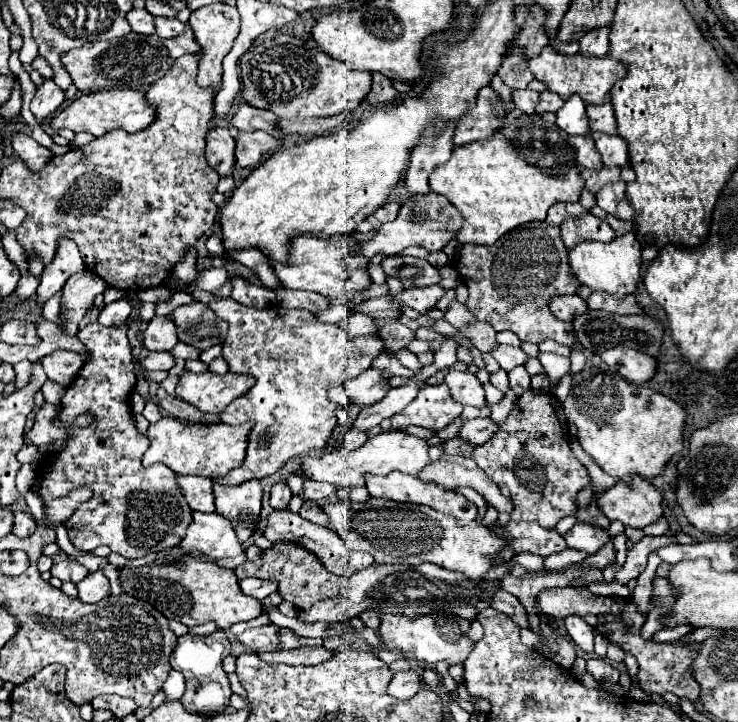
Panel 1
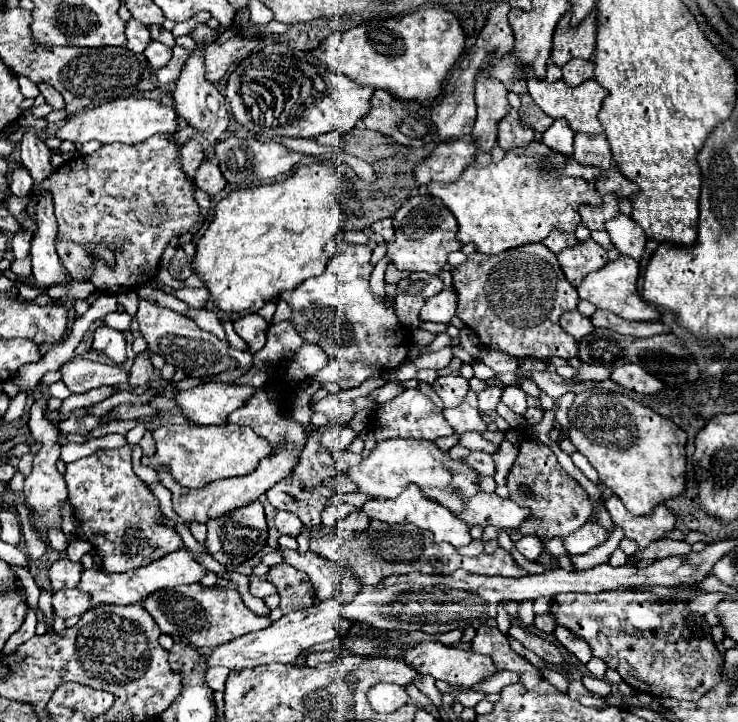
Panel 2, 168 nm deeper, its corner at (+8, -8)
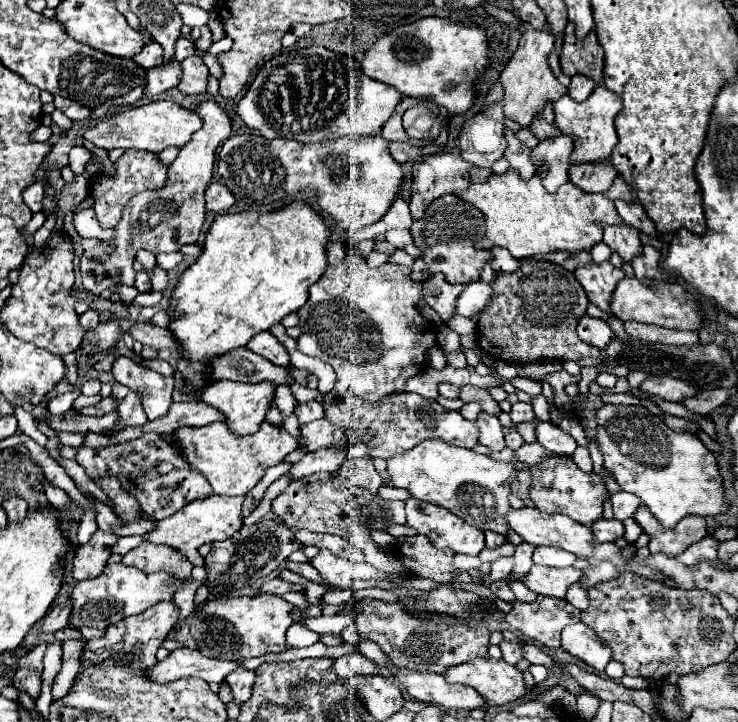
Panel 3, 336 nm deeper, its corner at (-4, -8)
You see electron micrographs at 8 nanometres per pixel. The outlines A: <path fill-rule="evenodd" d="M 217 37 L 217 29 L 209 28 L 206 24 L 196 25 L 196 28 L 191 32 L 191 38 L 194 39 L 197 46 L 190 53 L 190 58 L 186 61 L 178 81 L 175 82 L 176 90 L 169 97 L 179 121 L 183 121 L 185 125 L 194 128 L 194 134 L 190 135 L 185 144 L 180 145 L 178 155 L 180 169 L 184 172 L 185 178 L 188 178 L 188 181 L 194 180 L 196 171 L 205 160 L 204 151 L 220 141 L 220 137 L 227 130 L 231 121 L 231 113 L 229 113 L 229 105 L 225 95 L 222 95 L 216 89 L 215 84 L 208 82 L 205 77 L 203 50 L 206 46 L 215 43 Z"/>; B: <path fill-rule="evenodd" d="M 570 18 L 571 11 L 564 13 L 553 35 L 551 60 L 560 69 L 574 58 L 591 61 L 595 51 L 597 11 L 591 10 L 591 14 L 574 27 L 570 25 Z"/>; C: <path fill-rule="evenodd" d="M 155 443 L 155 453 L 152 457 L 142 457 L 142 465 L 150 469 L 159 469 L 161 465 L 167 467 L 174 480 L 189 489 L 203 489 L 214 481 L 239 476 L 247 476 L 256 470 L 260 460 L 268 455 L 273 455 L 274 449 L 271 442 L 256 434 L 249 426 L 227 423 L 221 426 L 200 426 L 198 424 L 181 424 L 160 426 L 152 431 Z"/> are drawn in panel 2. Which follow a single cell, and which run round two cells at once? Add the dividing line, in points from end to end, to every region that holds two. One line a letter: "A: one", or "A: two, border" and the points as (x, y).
A: one
B: one
C: one

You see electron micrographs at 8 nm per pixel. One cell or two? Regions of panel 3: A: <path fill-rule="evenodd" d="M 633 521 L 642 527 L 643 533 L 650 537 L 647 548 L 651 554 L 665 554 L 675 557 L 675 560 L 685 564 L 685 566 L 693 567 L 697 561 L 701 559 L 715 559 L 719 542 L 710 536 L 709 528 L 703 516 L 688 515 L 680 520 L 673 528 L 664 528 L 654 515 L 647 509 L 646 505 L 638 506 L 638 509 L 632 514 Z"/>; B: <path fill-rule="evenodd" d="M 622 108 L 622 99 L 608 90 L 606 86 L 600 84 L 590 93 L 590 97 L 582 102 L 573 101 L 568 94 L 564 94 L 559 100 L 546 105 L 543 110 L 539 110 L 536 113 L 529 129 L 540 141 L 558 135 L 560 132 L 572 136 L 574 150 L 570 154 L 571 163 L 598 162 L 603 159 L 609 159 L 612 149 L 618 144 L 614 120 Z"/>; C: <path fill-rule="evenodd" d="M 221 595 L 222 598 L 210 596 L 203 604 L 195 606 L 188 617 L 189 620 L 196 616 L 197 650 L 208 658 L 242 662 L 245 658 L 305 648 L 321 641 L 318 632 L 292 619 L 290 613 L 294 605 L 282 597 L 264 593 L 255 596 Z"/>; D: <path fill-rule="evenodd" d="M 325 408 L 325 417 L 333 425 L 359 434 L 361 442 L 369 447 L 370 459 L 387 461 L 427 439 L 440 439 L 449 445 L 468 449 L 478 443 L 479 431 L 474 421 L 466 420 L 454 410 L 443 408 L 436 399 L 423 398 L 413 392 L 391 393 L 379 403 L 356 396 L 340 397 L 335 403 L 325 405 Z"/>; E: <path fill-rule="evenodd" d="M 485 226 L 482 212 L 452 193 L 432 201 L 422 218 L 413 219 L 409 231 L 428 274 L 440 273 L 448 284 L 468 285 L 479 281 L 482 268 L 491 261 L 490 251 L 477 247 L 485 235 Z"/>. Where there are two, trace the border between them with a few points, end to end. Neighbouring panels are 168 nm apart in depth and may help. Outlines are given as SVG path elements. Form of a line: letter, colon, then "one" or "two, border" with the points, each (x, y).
A: two, border (709, 534), (706, 534), (674, 556)
B: two, border (549, 105), (553, 122), (560, 131)
C: two, border (294, 620), (284, 634), (287, 649)
D: one
E: one

